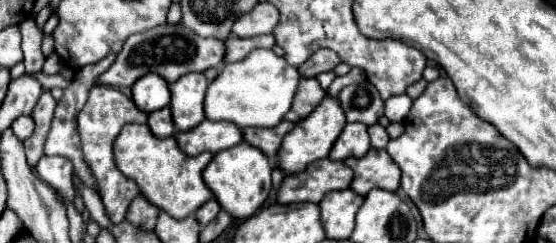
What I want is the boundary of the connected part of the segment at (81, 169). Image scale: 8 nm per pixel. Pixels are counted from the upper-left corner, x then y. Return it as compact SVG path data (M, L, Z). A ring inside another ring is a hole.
M107 55L105 59L101 59L101 63L93 63L93 65L85 65L81 67L77 73L75 73L75 81L71 87L67 87L63 91L63 99L61 103L57 103L57 109L55 109L55 117L53 117L53 123L51 123L51 129L49 129L49 135L45 139L45 155L61 155L61 157L67 157L73 161L75 165L75 173L83 179L83 183L91 189L95 189L95 183L93 183L93 175L89 173L89 167L85 165L83 161L83 153L81 153L81 143L79 143L79 133L77 133L77 115L81 111L81 107L85 105L87 101L87 95L89 95L89 89L95 85L95 79L107 71L111 65L113 65L113 59L117 55Z

